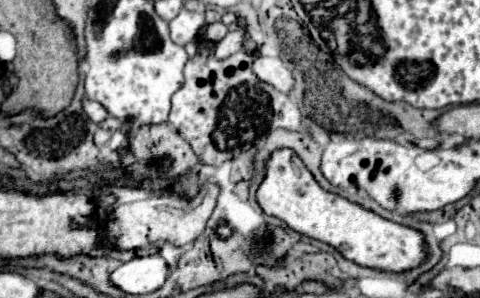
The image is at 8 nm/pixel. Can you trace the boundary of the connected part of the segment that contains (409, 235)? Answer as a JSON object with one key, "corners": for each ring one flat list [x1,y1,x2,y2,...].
{"corners":[[276,150,266,162,266,178,260,184,256,198,266,214,284,220,292,230,308,238,330,244,346,260,352,260,358,266,368,266,382,272,406,272,418,268,426,260,426,240,420,230,386,220,356,202,326,192,318,186,306,166,300,160,294,160,292,150]]}

